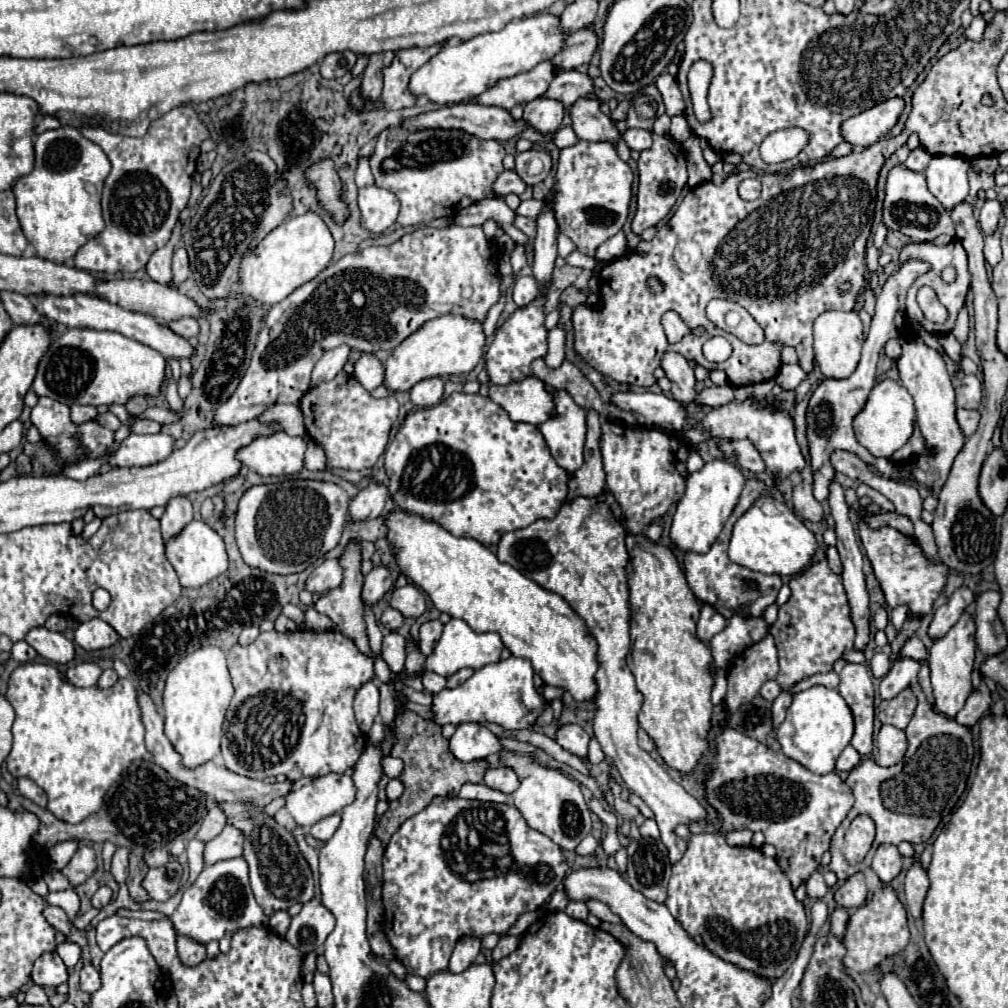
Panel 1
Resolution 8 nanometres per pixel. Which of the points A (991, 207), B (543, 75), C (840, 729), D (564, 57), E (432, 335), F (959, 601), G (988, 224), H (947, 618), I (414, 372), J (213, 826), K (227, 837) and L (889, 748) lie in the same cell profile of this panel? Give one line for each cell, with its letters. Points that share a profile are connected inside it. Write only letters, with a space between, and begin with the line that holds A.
A G
B
C
D
E I
F H
J
K
L

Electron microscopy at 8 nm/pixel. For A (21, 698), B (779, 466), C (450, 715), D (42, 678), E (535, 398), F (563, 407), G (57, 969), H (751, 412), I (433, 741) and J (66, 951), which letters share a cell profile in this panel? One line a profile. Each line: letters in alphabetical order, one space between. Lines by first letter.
A D
B H
C
E
F
G
I
J

